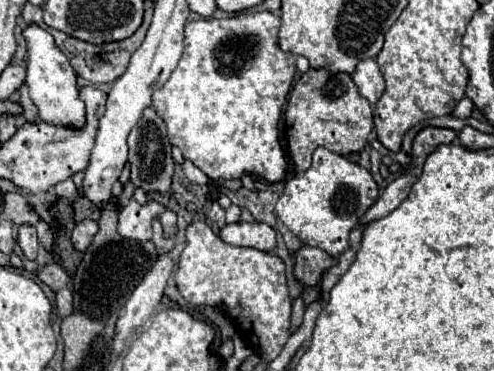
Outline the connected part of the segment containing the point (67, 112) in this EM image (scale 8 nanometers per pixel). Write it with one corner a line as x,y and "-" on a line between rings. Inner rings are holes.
34,22
22,30
22,36
26,38
26,44
28,44
26,84
30,88
32,102
38,106
40,118
52,124
82,128
84,126
84,102
78,98
76,72
70,66
68,58
62,54
62,50
58,50
52,34

